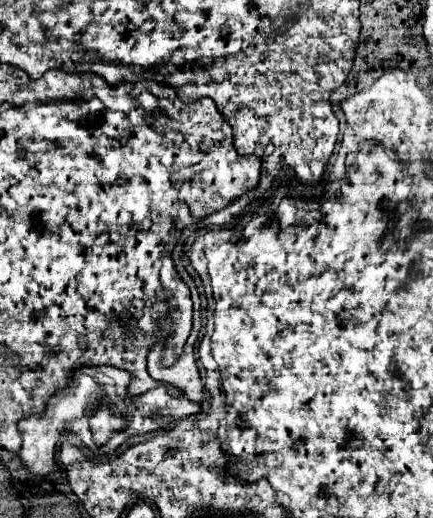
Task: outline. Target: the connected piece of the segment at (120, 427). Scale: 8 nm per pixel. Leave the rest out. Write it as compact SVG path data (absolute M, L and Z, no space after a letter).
M102 399L96 413L90 417L90 431L92 431L92 437L94 437L94 443L98 447L106 445L110 441L110 437L118 431L124 431L128 425L128 421L122 417L122 415L114 415L110 409L108 409L108 401Z

